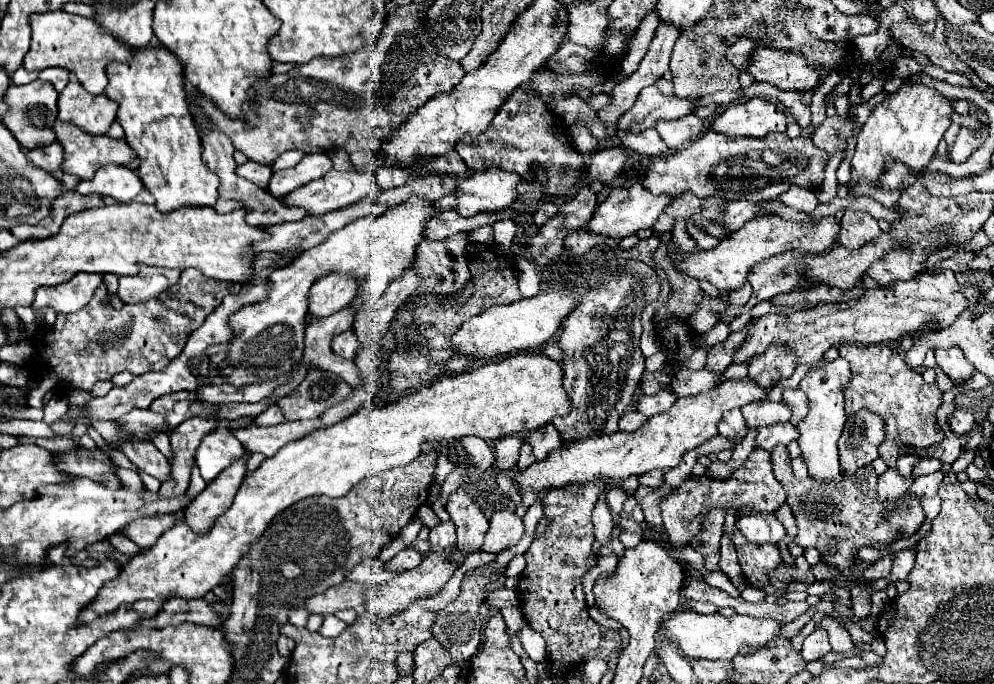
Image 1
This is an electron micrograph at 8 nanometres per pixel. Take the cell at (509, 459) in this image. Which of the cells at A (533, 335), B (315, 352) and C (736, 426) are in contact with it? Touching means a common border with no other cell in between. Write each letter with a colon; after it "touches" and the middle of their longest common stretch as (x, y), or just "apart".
A: apart
B: apart
C: apart

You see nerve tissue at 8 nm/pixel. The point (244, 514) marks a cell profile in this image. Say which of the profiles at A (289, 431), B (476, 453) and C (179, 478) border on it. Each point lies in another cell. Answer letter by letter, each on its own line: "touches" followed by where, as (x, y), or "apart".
A: touches (295, 440)
B: touches (475, 435)
C: apart

